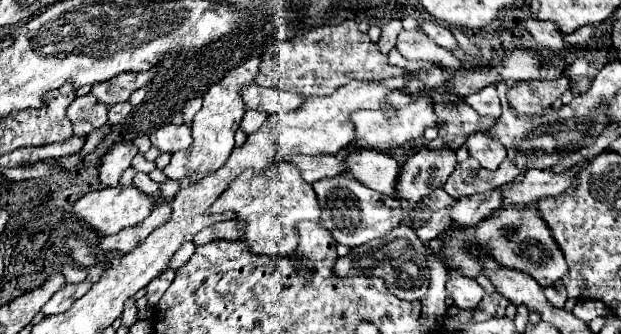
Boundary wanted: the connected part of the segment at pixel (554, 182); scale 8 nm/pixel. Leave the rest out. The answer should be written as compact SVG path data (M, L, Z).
M577 164L565 172L549 172L549 170L527 170L523 180L513 184L513 186L501 186L501 196L503 196L503 204L519 204L519 206L525 206L525 204L533 204L537 202L539 198L543 196L557 196L559 192L563 192L571 178L573 178L573 170L579 172L581 166L585 164Z

